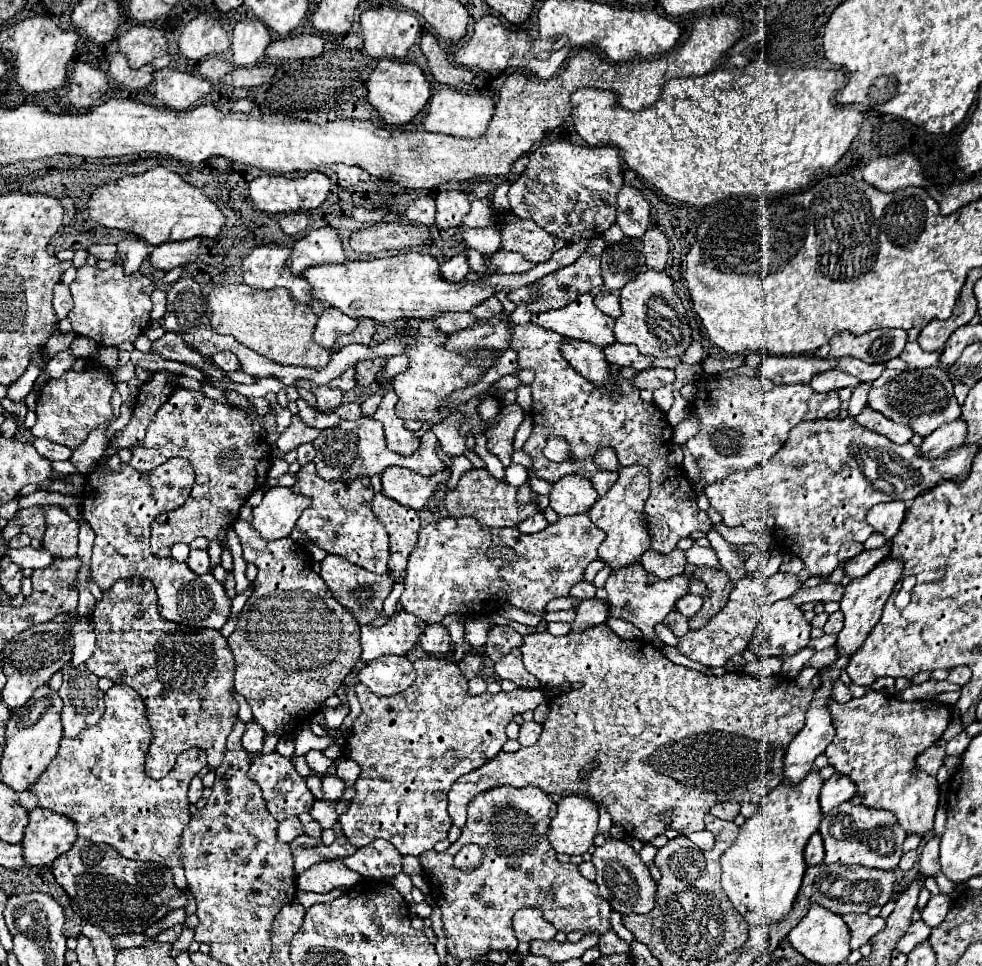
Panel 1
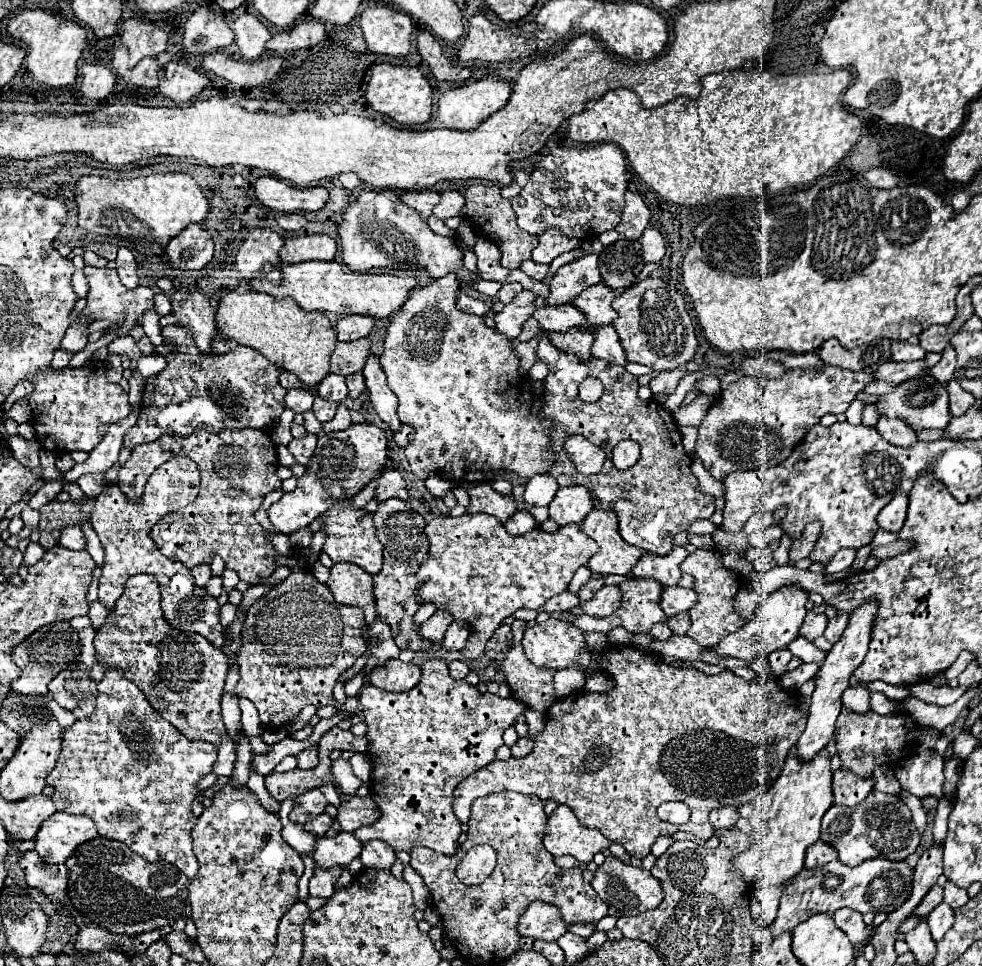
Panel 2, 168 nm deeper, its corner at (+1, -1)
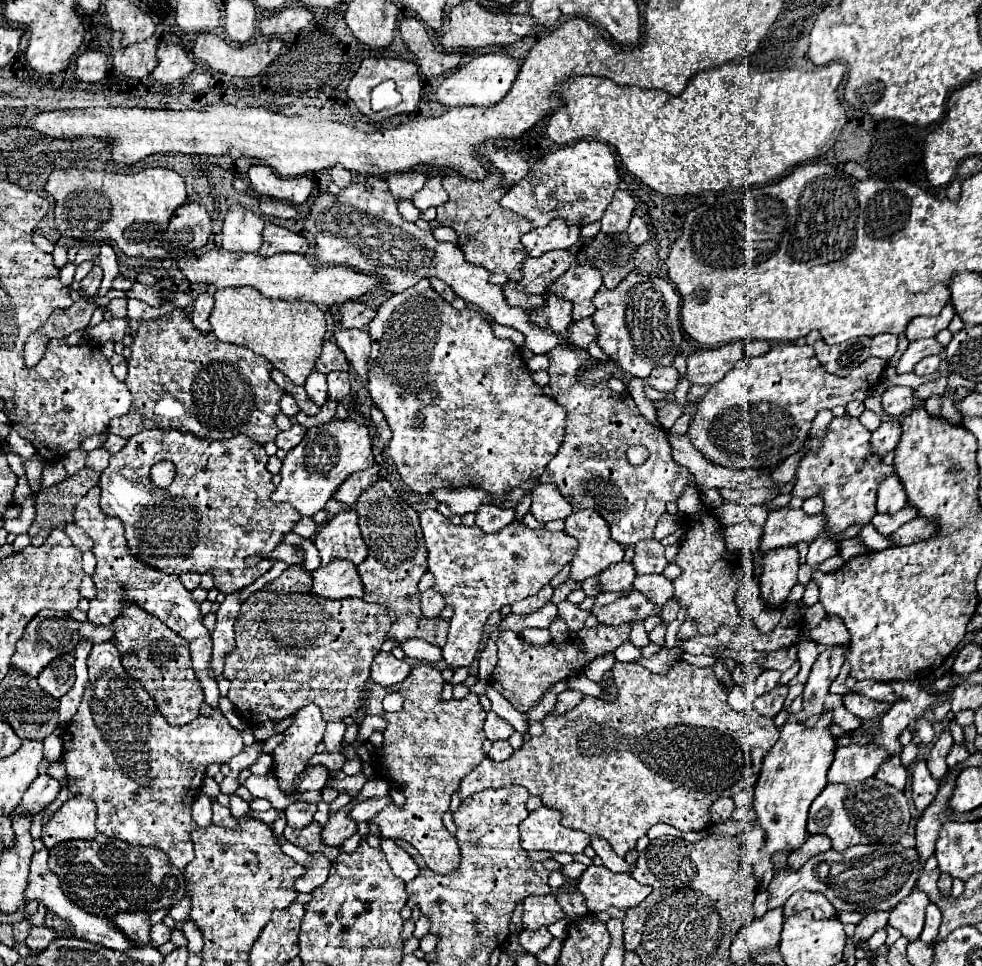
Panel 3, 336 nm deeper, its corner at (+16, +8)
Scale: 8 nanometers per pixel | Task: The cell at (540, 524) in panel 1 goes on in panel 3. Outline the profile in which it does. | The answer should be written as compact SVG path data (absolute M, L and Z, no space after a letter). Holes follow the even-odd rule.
M482 504L480 512L476 512L476 524L484 532L498 532L504 526L514 522L514 510L512 508L498 508L494 504Z

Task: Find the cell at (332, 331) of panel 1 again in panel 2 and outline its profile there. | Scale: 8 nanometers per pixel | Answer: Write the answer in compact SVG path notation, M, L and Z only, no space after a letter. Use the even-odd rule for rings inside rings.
M347 315L337 321L337 341L355 341L367 337L375 319L365 315Z

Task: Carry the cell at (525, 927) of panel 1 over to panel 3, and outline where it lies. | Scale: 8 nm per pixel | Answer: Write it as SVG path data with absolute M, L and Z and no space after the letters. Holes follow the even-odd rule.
M544 894L544 896L528 896L524 900L524 914L522 914L522 926L526 930L538 930L542 926L550 926L558 920L566 918L564 910L556 902L556 896Z

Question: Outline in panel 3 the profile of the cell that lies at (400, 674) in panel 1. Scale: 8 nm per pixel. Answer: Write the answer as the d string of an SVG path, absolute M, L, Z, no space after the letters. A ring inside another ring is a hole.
M380 652L372 662L372 680L384 688L400 684L410 674L410 664L398 660L390 652Z

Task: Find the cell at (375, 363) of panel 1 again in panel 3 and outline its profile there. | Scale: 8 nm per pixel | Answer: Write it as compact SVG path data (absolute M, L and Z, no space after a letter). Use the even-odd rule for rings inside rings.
M332 372L328 374L328 400L340 402L350 392L348 372Z

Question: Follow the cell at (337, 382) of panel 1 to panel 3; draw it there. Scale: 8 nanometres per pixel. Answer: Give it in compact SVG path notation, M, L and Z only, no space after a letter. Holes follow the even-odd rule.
M312 372L310 376L308 376L308 380L306 380L306 392L308 392L308 396L312 398L312 402L314 404L318 404L318 406L322 406L324 402L326 402L326 376L324 374L320 374L320 372Z

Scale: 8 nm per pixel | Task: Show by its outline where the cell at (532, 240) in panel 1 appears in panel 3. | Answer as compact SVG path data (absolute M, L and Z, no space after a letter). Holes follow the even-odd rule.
M562 218L552 220L544 228L534 228L522 236L522 246L534 258L558 248L570 248L580 238L580 226L568 226Z

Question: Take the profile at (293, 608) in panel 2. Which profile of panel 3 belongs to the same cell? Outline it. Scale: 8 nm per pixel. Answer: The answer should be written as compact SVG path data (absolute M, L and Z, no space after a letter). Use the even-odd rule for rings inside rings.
M298 564L288 566L274 582L254 592L240 608L240 616L234 624L236 648L228 652L222 672L230 680L228 698L250 726L258 726L266 720L274 724L282 722L310 702L320 706L326 722L342 722L364 706L374 652L380 652L394 620L394 610L382 608L380 604L368 604L358 598L336 602L316 596L310 572Z

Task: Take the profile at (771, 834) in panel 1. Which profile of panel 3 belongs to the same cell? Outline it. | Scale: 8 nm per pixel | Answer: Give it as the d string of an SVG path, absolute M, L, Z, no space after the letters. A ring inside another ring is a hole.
M824 708L820 720L814 726L800 724L794 716L780 728L778 742L764 756L762 770L756 782L754 806L758 812L758 824L766 832L764 852L774 854L778 850L800 848L808 838L806 818L812 800L826 788L828 768L834 760L836 738L830 732L832 712Z

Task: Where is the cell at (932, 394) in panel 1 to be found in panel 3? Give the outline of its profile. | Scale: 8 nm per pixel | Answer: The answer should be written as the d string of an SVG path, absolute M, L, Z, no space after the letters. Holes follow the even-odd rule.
M894 386L894 388L886 390L882 396L882 408L892 418L904 416L908 410L916 408L914 390L906 388L906 386Z

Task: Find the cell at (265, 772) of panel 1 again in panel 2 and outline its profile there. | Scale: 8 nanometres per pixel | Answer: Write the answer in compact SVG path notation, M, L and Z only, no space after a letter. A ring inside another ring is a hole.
M309 789L305 793L293 795L291 799L293 799L293 811L291 811L289 819L295 823L301 823L301 825L311 821L313 817L321 815L327 805L327 799L319 789Z

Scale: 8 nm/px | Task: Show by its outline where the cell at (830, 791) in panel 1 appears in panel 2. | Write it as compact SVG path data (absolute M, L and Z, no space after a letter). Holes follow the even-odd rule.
M837 769L833 773L833 805L859 805L873 789L873 777L871 779L859 779L855 773Z

